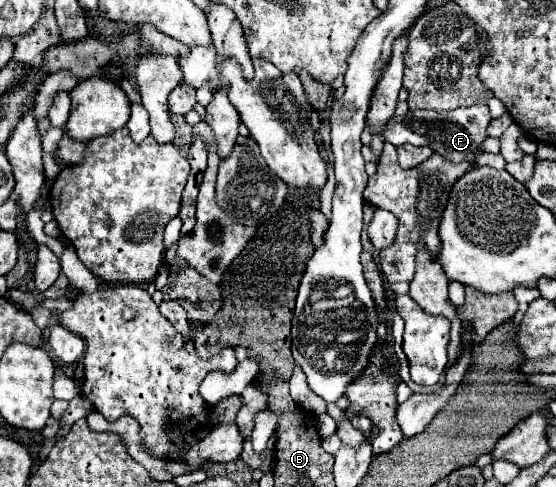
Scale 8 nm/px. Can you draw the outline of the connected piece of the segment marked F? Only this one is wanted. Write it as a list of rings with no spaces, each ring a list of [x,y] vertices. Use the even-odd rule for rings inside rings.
[[[469,106],[469,108],[459,108],[459,110],[449,110],[449,112],[435,112],[435,110],[415,110],[407,112],[399,118],[393,118],[385,126],[385,142],[391,142],[393,146],[403,146],[403,144],[413,144],[413,146],[429,146],[435,154],[441,158],[459,164],[459,162],[469,162],[475,164],[477,156],[483,154],[481,144],[489,138],[487,128],[491,124],[491,114],[487,106]]]

